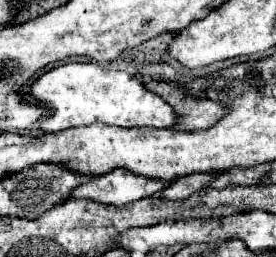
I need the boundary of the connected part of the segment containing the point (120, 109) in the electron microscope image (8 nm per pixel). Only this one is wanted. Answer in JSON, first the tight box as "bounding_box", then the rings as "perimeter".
{"bounding_box":[30,63,178,133],"perimeter":[[[68,63],[54,67],[30,87],[30,97],[48,107],[52,113],[40,120],[40,126],[46,133],[56,133],[70,127],[88,127],[92,123],[168,129],[178,121],[178,113],[174,113],[174,109],[160,95],[146,89],[140,77],[124,71],[102,69],[96,63]]]}

